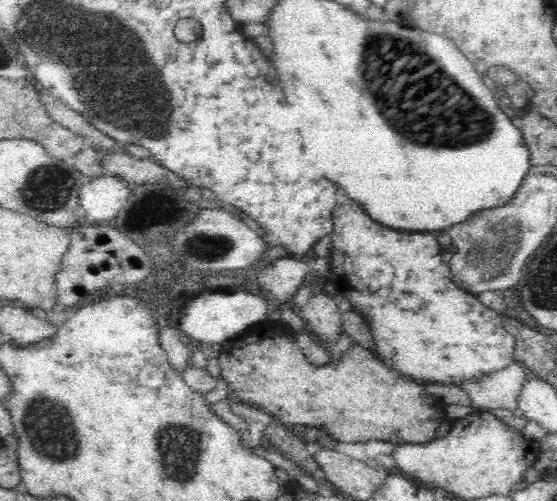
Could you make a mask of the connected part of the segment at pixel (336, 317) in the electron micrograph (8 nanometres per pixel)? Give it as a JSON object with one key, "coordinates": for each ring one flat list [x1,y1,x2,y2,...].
{"coordinates":[[328,293,312,296,299,312,300,317,308,324,312,334,318,336,320,342,331,343,335,343,343,333,340,314,334,297]]}

